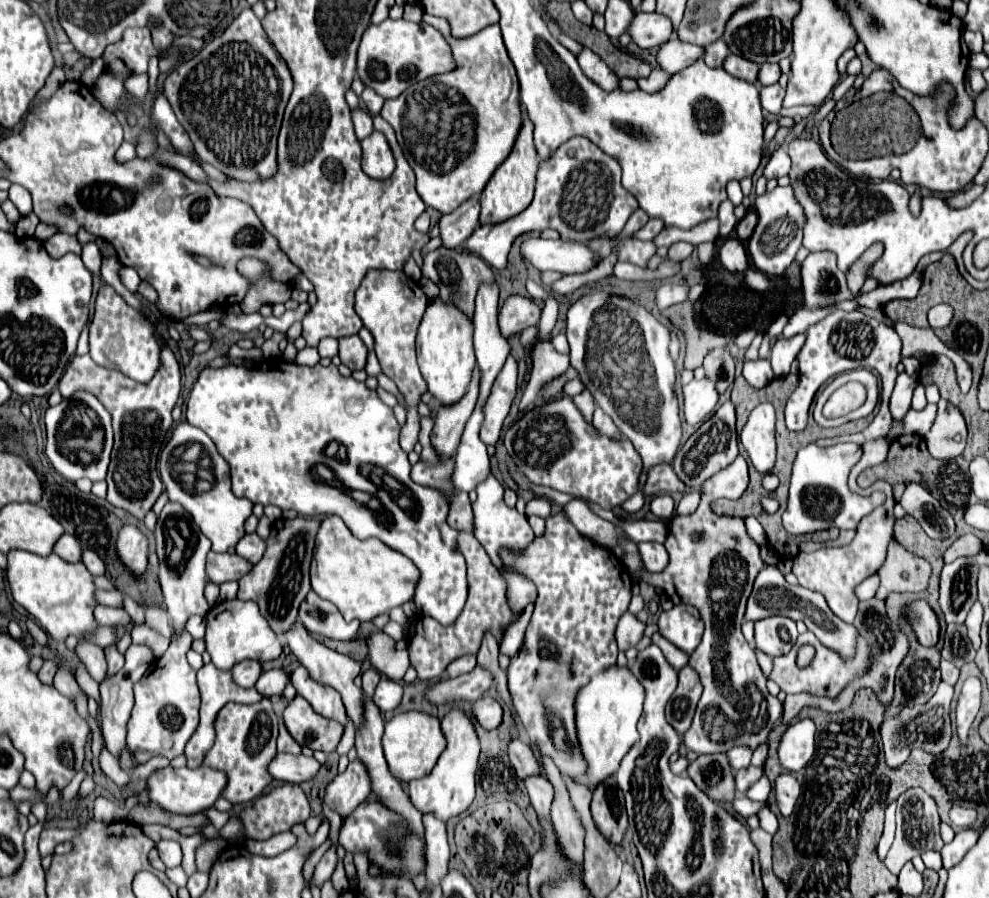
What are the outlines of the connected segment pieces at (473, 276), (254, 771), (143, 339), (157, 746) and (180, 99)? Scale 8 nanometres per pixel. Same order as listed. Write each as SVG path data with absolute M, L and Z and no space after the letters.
M435 249L433 253L429 253L423 261L423 277L431 279L441 291L439 291L439 299L447 305L455 305L463 315L467 315L469 319L473 317L475 311L475 295L479 285L483 283L493 283L493 273L489 269L489 265L481 259L475 257L471 253L463 253L463 251L451 251L451 249Z
M259 701L253 705L243 705L243 703L227 703L215 719L215 743L213 747L205 753L203 765L211 769L219 769L227 775L227 785L221 793L227 801L233 805L239 803L249 803L255 801L265 787L273 781L273 777L267 773L267 765L275 759L277 747L277 717L273 713L271 701Z
M103 285L95 301L95 319L89 329L91 359L101 367L121 371L133 381L147 383L159 371L161 349L163 349L163 341L157 337L155 325L149 319L145 319L137 309L131 309L131 305L127 305L123 297L115 293L113 287Z
M187 631L179 633L179 637L173 633L165 655L159 657L153 667L135 683L135 705L127 725L127 747L137 763L145 763L155 755L175 759L185 751L187 741L199 725L199 689L195 683L195 671L185 657L185 653L191 649L191 643L193 637Z
M245 9L219 37L213 37L199 53L195 53L183 65L177 65L165 79L161 93L171 103L179 123L189 133L197 155L241 181L267 179L277 169L277 133L281 127L283 111L293 91L293 77L279 57L277 49L271 45L261 21L255 17L253 9Z

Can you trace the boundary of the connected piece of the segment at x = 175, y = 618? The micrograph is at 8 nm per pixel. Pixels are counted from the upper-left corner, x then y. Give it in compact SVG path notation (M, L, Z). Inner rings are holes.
M169 501L157 521L155 527L155 539L157 539L157 555L159 555L159 581L165 595L165 605L169 611L169 617L173 621L173 629L181 631L185 627L185 621L193 613L207 613L209 603L203 595L203 589L207 585L207 553L211 551L211 541L201 533L199 525L191 521L191 515L179 505Z

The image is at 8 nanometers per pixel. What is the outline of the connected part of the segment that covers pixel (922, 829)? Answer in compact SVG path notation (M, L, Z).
M913 787L909 791L905 791L899 797L899 805L897 805L897 833L895 833L895 841L885 857L885 865L891 873L895 873L895 859L897 857L909 857L911 849L917 849L917 853L923 853L927 849L933 851L941 851L943 841L939 835L939 813L937 813L937 803L931 795L927 795L921 787Z

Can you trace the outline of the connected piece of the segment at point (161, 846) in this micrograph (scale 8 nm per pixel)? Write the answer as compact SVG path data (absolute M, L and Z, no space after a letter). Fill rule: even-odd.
M163 839L155 845L155 849L159 851L159 857L167 867L179 867L181 865L181 847L177 841Z

